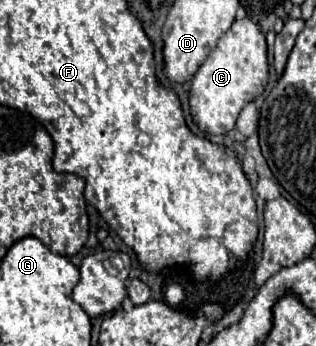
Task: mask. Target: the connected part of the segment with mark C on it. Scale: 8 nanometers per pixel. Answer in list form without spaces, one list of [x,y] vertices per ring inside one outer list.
[[[251,18],[235,20],[233,26],[223,34],[217,48],[209,54],[203,66],[191,80],[189,110],[199,130],[207,134],[227,134],[235,128],[239,112],[263,94],[269,78],[267,44],[265,34],[257,28]]]

